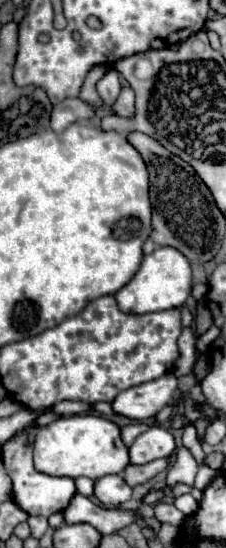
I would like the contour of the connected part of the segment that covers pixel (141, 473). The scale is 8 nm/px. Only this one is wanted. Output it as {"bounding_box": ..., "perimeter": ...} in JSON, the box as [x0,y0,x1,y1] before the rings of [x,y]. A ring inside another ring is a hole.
{"bounding_box":[123,459,169,487],"perimeter":[[[155,459],[155,461],[145,463],[145,465],[129,465],[123,471],[123,479],[131,487],[143,485],[143,483],[151,481],[157,473],[161,473],[163,469],[167,469],[167,465],[169,465],[169,459]]]}

